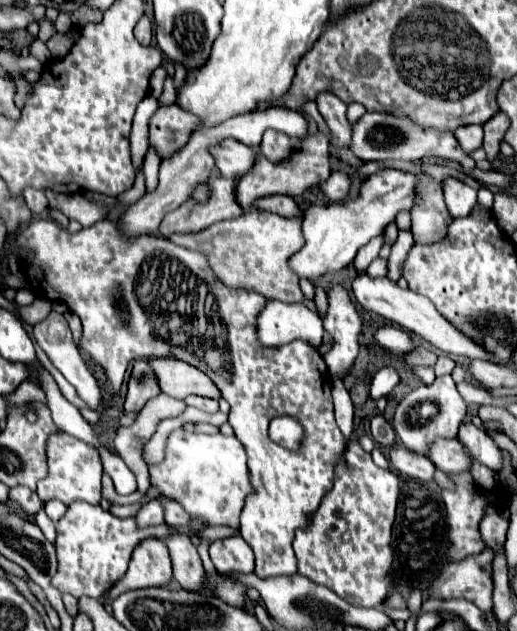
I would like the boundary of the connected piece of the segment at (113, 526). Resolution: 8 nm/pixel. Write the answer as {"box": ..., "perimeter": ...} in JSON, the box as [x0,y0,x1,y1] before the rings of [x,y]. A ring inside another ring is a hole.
{"box":[52,502,168,598],"perimeter":[[[72,502],[68,512],[56,524],[56,552],[58,552],[58,572],[52,578],[52,584],[60,592],[70,592],[74,598],[90,596],[100,598],[106,588],[110,588],[124,570],[128,568],[132,550],[144,538],[166,538],[168,526],[158,526],[156,530],[140,530],[134,524],[134,518],[116,518],[100,506],[88,502]]]}

